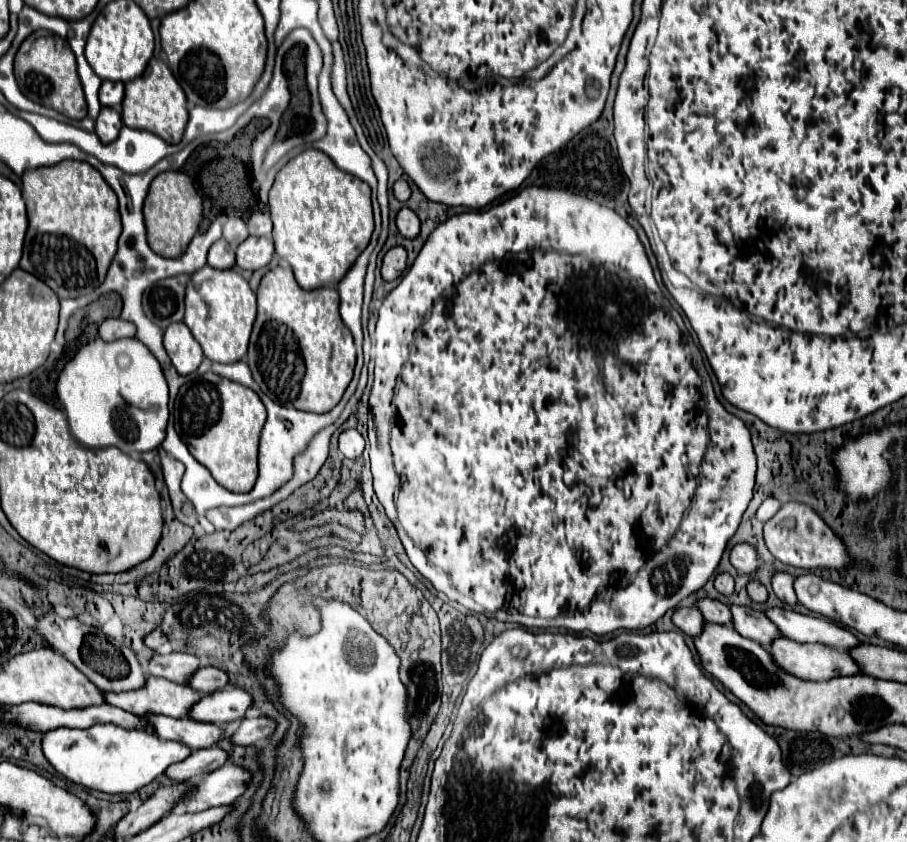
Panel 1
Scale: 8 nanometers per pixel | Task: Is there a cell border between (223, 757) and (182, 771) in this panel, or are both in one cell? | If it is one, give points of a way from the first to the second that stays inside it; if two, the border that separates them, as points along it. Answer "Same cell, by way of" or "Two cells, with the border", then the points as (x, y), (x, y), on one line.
Same cell, by way of (199, 758)

